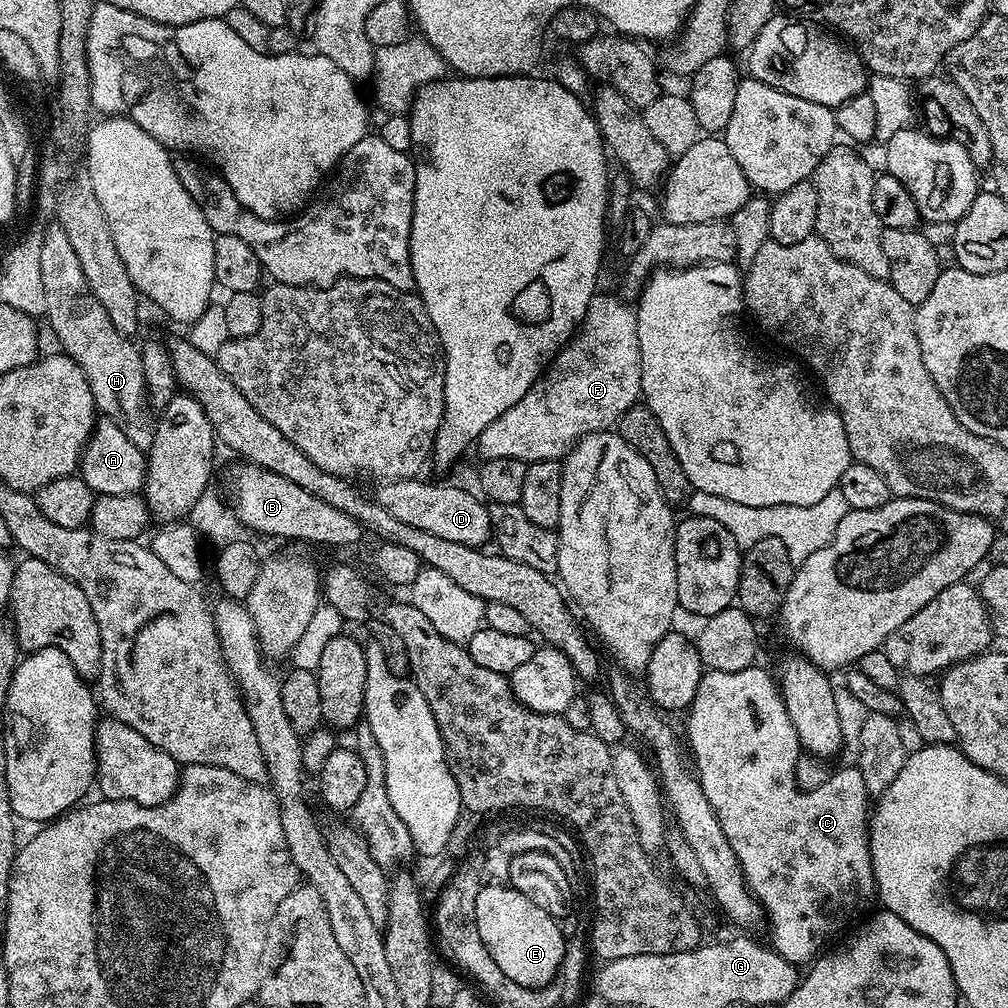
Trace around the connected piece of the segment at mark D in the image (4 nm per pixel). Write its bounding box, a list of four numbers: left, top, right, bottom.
[374,478,493,549]

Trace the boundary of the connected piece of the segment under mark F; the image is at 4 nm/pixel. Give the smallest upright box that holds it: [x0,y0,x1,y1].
[478,294,642,465]

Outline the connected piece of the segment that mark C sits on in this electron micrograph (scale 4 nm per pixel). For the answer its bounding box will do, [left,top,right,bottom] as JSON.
[686,666,877,966]

